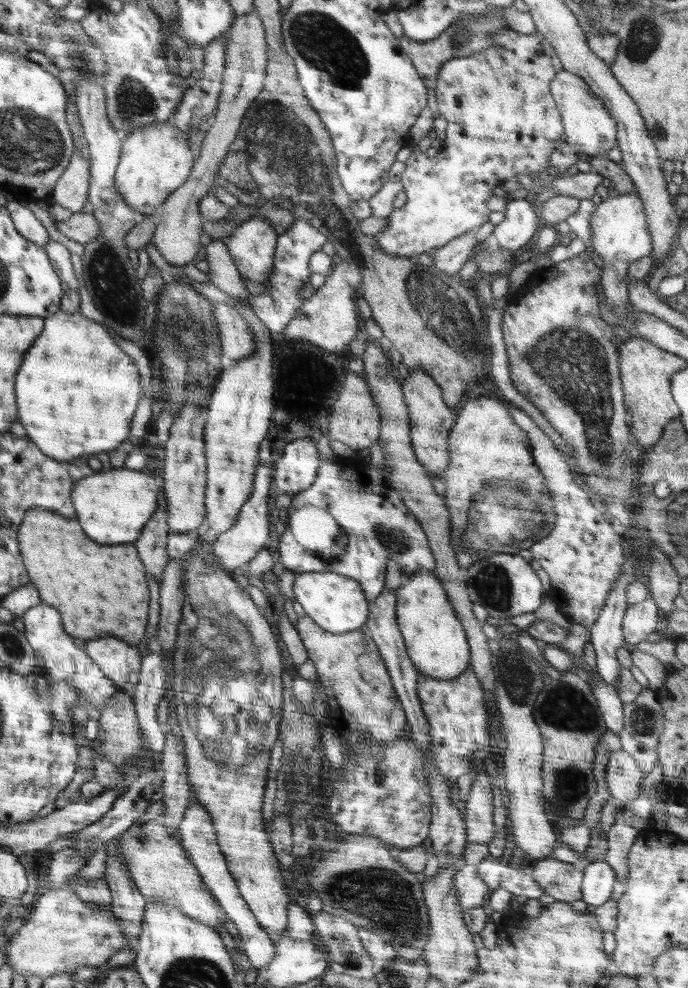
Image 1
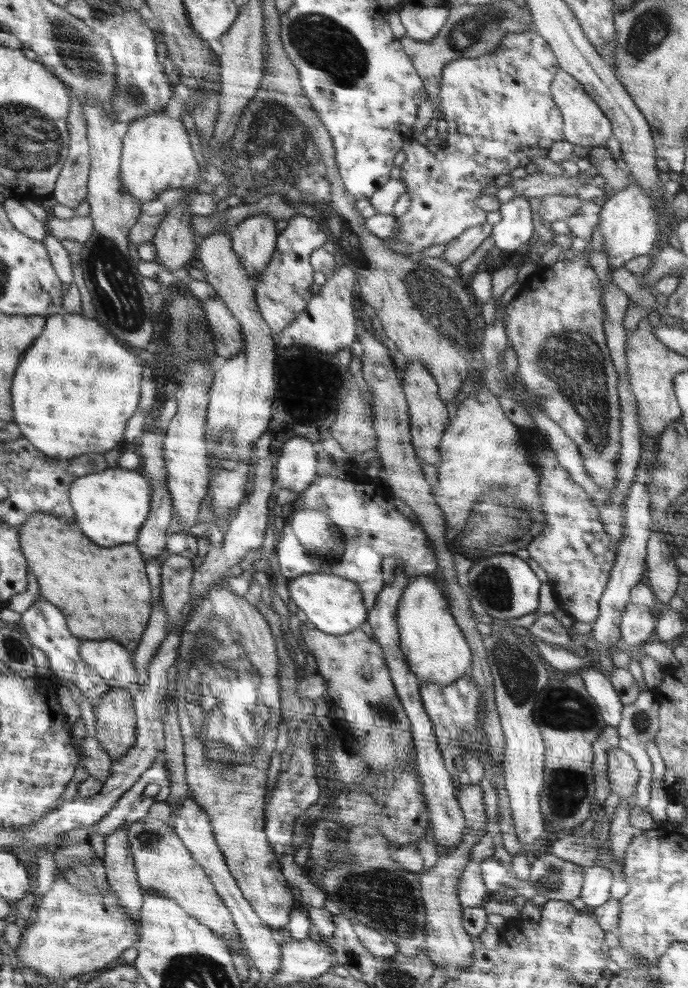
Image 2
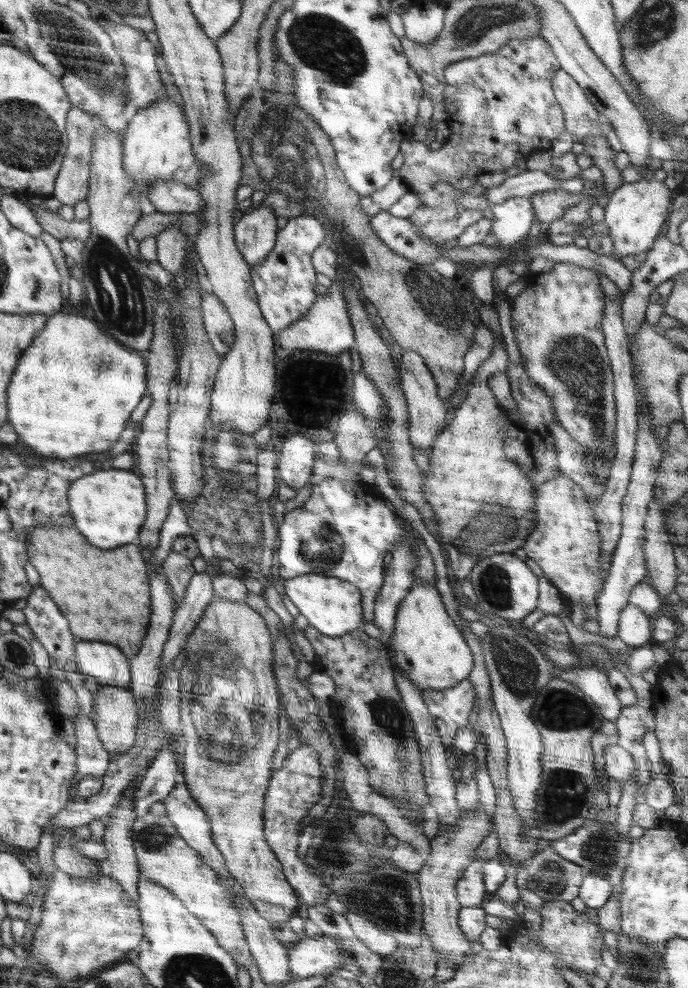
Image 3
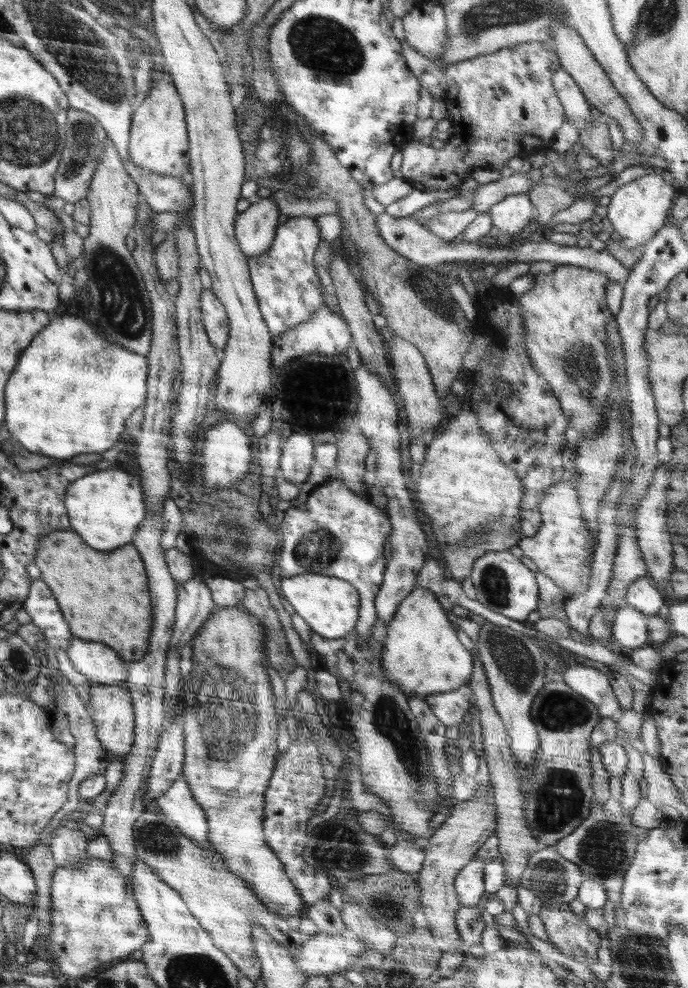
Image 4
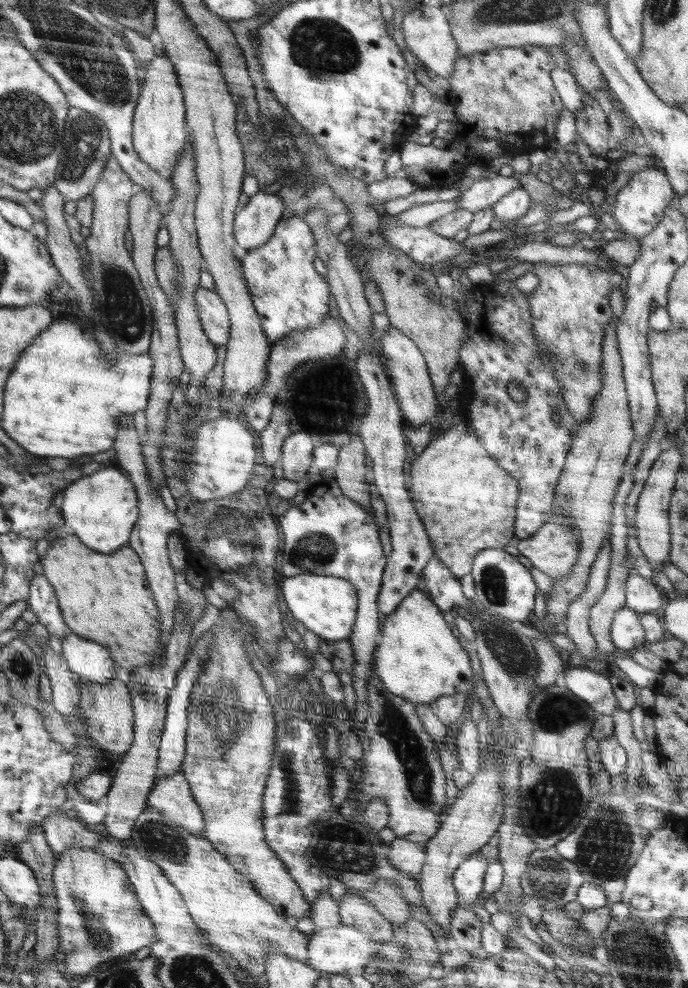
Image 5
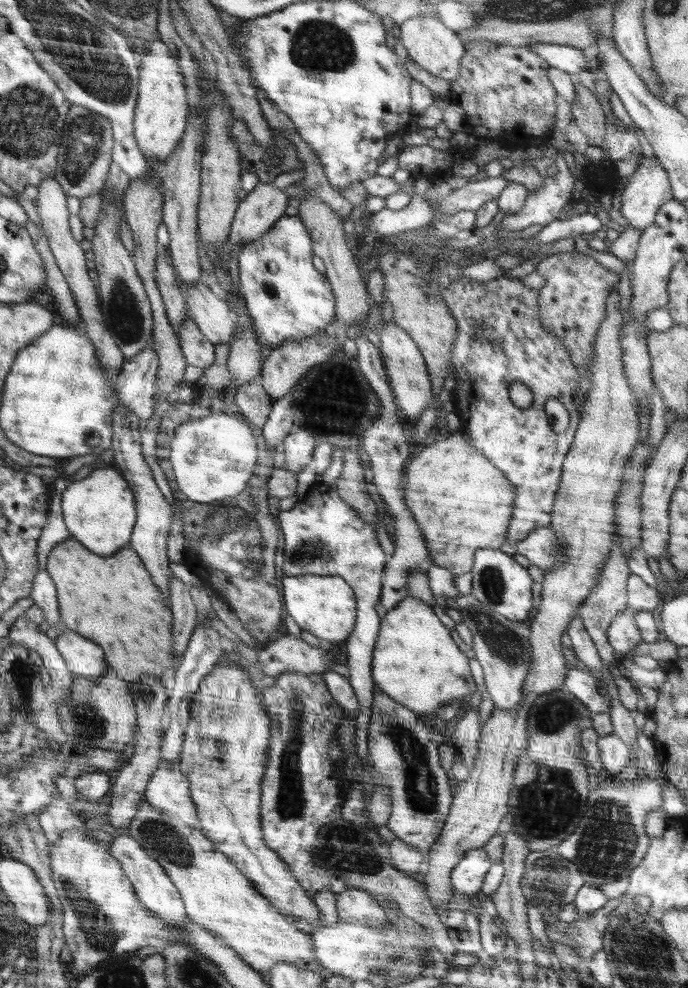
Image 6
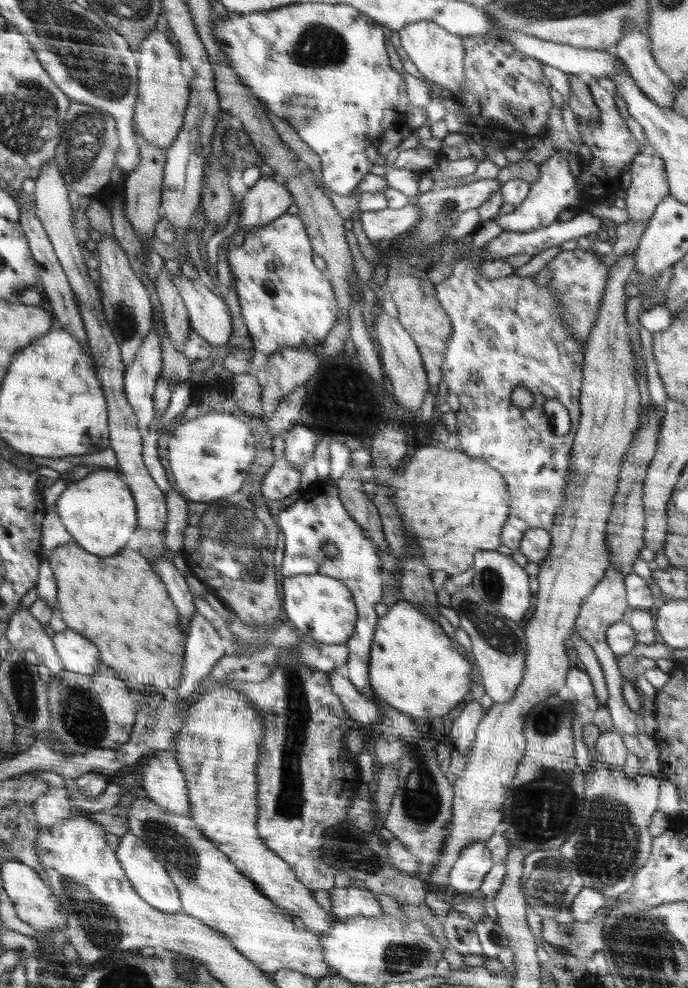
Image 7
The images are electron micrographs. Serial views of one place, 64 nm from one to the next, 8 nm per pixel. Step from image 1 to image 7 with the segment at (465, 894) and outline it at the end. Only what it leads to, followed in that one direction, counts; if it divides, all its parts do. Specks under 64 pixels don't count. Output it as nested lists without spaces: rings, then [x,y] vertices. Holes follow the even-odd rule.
[[[485,842],[472,844],[460,852],[450,869],[448,884],[460,892],[478,890],[492,865],[490,850]]]

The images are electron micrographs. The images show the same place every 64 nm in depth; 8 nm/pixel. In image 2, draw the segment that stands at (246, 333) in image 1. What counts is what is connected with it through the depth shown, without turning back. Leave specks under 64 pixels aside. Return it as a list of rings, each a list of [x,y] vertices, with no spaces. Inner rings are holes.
[[[210,296],[202,302],[206,325],[214,341],[215,354],[220,360],[228,360],[244,348],[242,327],[236,321],[226,303],[218,296]]]

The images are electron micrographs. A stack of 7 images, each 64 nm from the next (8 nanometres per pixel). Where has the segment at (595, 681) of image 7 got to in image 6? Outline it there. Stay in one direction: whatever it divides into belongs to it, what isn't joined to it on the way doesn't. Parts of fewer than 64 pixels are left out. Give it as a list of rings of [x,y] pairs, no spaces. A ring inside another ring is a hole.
[[[579,604],[575,609],[565,633],[572,639],[572,648],[575,650],[579,664],[584,668],[588,668],[594,677],[598,677],[600,687],[602,687],[601,692],[605,694],[607,692],[607,686],[603,678],[603,662],[580,616],[583,604]]]

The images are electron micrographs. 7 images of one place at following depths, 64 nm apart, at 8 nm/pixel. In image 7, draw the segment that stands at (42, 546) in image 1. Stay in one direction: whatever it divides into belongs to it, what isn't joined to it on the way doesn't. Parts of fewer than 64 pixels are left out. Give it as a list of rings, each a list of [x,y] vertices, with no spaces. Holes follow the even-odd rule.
[[[72,542],[52,549],[48,561],[57,579],[58,609],[68,629],[82,632],[82,636],[90,636],[90,641],[94,640],[94,644],[98,644],[101,662],[113,668],[130,688],[139,692],[154,687],[165,697],[172,697],[178,679],[182,677],[186,635],[180,631],[178,609],[171,602],[165,585],[141,553],[132,547],[121,549],[116,556],[100,557]]]

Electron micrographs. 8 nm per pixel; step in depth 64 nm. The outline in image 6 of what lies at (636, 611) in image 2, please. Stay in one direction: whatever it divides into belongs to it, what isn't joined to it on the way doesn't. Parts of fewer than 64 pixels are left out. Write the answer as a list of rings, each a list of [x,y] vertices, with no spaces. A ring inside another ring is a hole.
[[[626,608],[618,614],[608,630],[607,638],[612,648],[620,653],[628,653],[641,644],[641,631],[635,622],[635,612]]]

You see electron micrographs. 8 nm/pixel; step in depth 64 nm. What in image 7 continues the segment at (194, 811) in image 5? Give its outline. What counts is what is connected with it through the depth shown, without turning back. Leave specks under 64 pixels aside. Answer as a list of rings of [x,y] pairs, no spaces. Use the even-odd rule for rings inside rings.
[[[167,749],[154,751],[154,756],[144,758],[138,767],[142,771],[141,788],[147,792],[148,799],[166,812],[190,817],[186,779],[174,753]]]

